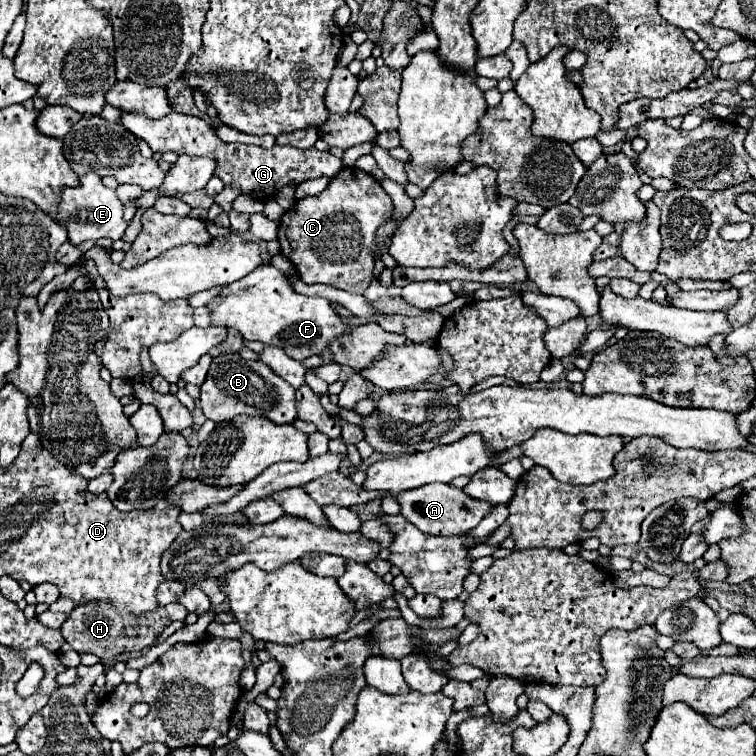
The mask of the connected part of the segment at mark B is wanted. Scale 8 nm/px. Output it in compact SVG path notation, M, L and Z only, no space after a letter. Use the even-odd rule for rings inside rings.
M223 353L211 361L205 383L201 385L201 409L207 419L219 423L239 415L265 417L277 425L295 421L295 389L283 381L263 361L247 361L237 353Z

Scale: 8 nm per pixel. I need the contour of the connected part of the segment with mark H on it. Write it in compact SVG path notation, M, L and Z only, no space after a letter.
M85 603L73 609L67 621L61 625L61 635L79 653L93 653L101 659L113 659L121 653L137 653L145 647L155 645L157 637L171 621L185 621L187 609L179 603L157 607L155 613L143 615L119 615L109 603Z

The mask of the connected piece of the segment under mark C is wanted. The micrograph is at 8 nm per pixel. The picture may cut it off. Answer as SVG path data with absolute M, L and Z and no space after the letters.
M357 167L341 169L321 191L313 197L299 199L283 217L279 225L281 255L285 255L301 281L325 283L349 293L363 293L375 279L373 247L377 227L393 213L393 201L375 177Z

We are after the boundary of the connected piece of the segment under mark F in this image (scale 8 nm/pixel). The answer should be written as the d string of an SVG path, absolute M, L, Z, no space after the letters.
M261 265L247 277L223 287L223 291L209 303L209 309L213 313L213 325L237 329L247 341L277 345L297 361L311 355L323 355L329 343L349 329L327 299L295 293L289 279L271 265Z

